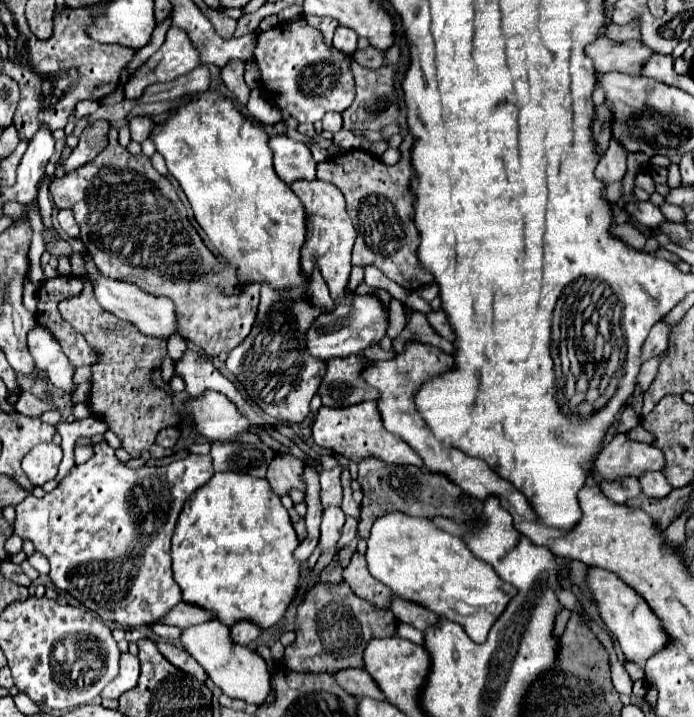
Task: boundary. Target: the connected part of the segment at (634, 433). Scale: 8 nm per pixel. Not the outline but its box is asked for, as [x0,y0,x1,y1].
[628,425,656,443]

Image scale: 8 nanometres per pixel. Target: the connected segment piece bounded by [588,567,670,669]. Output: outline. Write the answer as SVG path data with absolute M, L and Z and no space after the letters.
M592 567L588 571L588 587L592 589L592 593L596 597L596 605L598 605L602 621L618 639L618 643L626 655L626 661L632 661L644 669L648 657L664 651L664 647L670 641L668 633L660 625L660 619L656 619L656 615L648 607L648 603L644 601L644 597L638 595L638 591L628 587L618 575L614 575L606 569L598 569L598 567Z

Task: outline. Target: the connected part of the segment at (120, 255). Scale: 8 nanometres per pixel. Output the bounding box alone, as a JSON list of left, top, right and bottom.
[48,127,258,357]

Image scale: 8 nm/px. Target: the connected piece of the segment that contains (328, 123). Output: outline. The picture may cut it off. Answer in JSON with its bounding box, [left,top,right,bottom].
[322,113,342,133]

